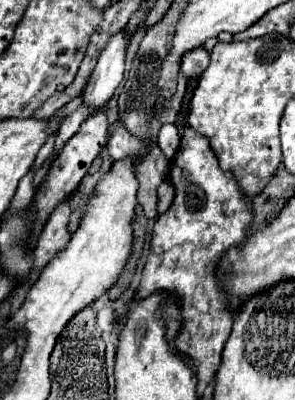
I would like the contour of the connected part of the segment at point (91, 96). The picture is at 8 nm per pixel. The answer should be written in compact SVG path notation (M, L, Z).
M124 31L112 37L98 57L98 65L94 67L90 81L82 93L82 105L88 107L88 113L98 113L98 109L104 109L108 101L112 99L116 87L122 81L124 75L124 57L126 57L126 35Z

